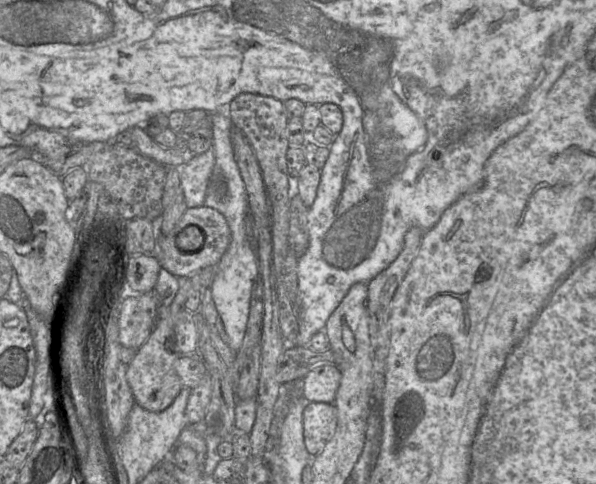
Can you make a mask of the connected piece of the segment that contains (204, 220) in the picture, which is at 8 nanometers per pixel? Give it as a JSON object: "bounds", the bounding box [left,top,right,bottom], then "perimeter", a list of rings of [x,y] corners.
{"bounds":[157,206,230,278],"perimeter":[[[206,206],[187,208],[169,234],[160,236],[158,233],[157,259],[162,269],[175,277],[184,278],[203,268],[216,266],[230,241],[230,228],[219,211]]]}

